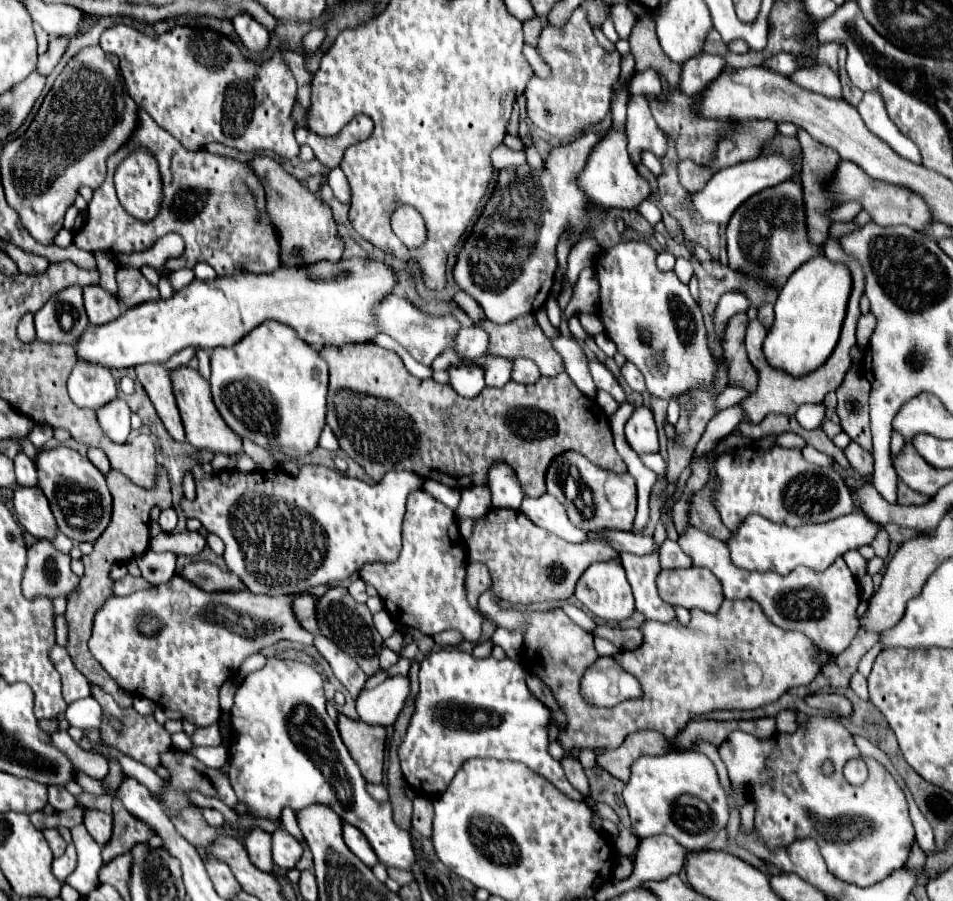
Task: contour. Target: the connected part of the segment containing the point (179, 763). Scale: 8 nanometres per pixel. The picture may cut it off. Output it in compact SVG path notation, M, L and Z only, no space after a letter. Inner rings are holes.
M170 750L168 754L164 754L162 766L168 768L168 772L170 772L168 782L172 784L172 790L164 792L160 796L160 800L172 812L178 812L180 808L186 808L192 804L188 800L188 796L184 794L186 790L200 790L202 794L216 796L230 806L234 806L238 802L228 778L220 770L206 768L202 762L198 762L196 758L192 758L186 752Z

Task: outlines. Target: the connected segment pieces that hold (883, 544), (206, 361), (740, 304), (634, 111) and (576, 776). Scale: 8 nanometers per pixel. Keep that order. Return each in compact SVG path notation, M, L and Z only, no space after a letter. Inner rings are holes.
M880 528L880 534L876 534L876 542L872 542L872 548L876 550L876 556L880 558L888 556L888 534L884 528Z
M196 350L196 358L198 358L198 372L208 378L210 374L210 352L208 350Z
M726 292L718 306L716 306L716 318L714 318L714 324L716 324L716 334L722 336L724 334L724 328L726 328L726 322L736 314L736 312L746 312L748 310L748 298L740 292Z
M644 94L630 98L624 128L628 138L628 154L634 166L640 164L640 154L644 150L650 150L656 158L662 158L666 154L668 150L666 132L654 122L648 108L648 98Z
M566 758L566 760L562 760L562 766L564 766L564 772L566 772L568 782L570 782L578 792L582 792L584 796L590 796L588 778L582 778L582 766L580 766L580 762L578 762L578 760L572 760L572 758Z

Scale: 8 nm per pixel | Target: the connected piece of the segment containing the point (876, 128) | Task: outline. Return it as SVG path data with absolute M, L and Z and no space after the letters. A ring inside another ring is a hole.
M866 92L862 102L858 104L858 112L866 122L866 128L872 130L872 134L876 134L880 140L884 140L896 154L914 164L922 164L920 150L890 122L880 92Z

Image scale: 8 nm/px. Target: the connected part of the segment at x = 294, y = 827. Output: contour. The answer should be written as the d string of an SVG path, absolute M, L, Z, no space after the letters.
M284 808L284 810L282 810L282 826L284 826L294 838L298 838L298 840L302 842L302 846L304 846L304 838L302 838L302 832L300 832L300 828L298 828L296 814L294 814L290 808Z

